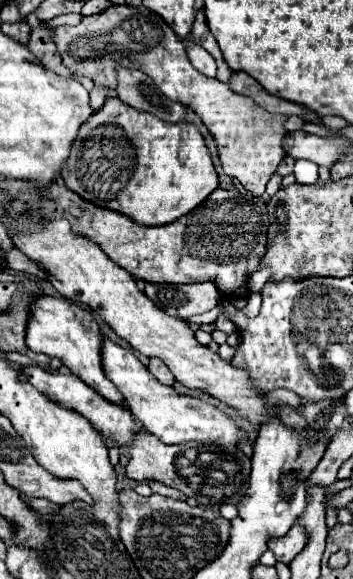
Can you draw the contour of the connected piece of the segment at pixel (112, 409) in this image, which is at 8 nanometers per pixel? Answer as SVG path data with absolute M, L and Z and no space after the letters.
M26 365L22 367L22 373L24 377L40 391L44 393L48 399L52 399L54 403L66 407L66 409L72 409L72 411L78 411L80 415L84 415L96 429L100 431L108 431L108 435L116 435L120 441L126 441L132 437L132 427L142 427L138 421L134 423L134 417L130 415L128 409L120 407L120 405L114 405L114 403L108 403L102 395L98 395L96 391L92 391L88 385L84 385L76 375L52 375L50 371L42 369L40 365Z

